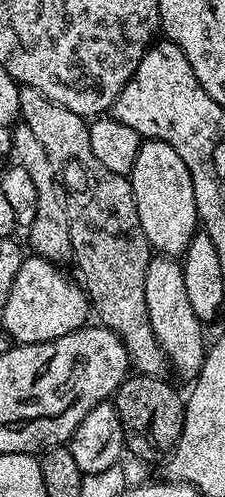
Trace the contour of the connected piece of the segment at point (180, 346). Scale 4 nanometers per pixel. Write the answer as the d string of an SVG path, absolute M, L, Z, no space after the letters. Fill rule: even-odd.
M154 257L144 277L144 301L148 305L148 321L152 321L152 333L160 341L160 349L168 357L173 374L193 381L198 378L202 363L206 360L207 340L202 340L204 324L192 313L188 292L184 286L182 264L174 257Z

